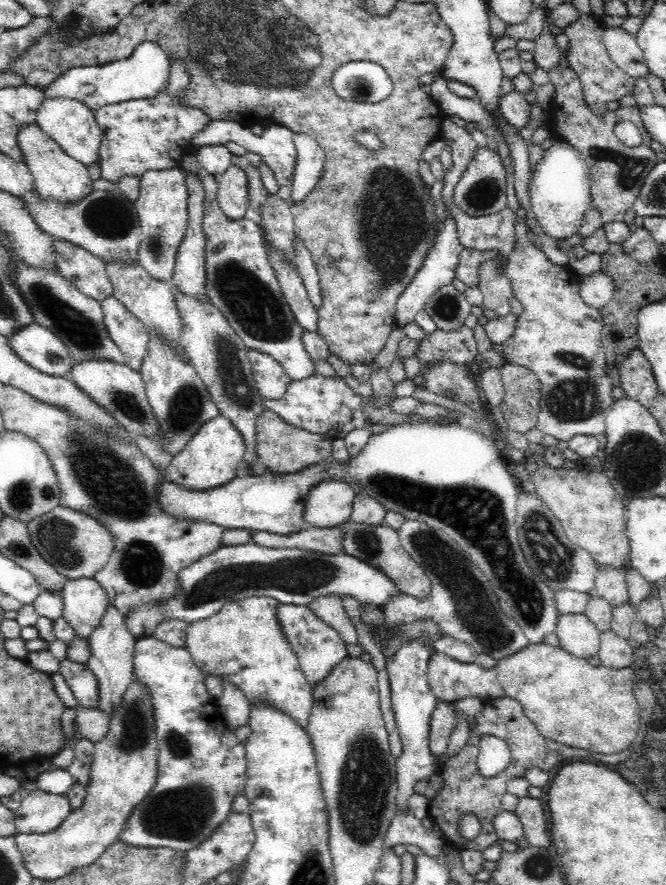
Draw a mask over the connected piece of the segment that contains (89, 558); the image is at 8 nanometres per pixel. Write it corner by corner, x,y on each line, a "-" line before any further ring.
59,504
46,514
28,520
27,529
36,551
68,581
92,578
104,568
115,549
112,535
95,518

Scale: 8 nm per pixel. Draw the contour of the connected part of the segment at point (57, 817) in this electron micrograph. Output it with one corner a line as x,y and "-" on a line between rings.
36,785
26,792
20,807
14,811
18,834
47,834
60,827
71,814
67,793
48,793

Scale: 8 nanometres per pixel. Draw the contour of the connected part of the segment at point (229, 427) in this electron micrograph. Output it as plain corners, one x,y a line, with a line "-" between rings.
218,414
202,423
184,444
184,448
173,456
174,460
166,468
164,478
178,486
194,490
222,486
238,476
237,469
245,455
245,448
243,436
236,430
230,419

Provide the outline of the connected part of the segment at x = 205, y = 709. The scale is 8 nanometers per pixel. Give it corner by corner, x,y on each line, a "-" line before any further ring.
152,637
137,639
132,660
133,679
150,695
158,743
157,781
149,795
136,806
122,832
121,842
136,847
169,847
190,852
202,846
230,816
236,797
244,795
247,760
243,741
220,721
217,699
206,689
205,673
185,648
170,646

